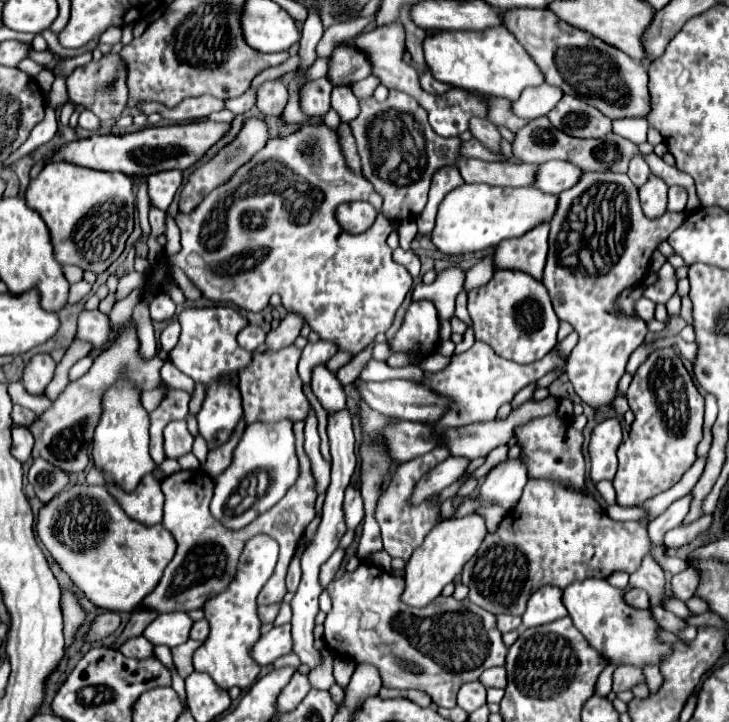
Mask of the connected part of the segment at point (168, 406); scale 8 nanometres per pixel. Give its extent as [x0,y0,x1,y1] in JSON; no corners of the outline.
[149,390,191,480]

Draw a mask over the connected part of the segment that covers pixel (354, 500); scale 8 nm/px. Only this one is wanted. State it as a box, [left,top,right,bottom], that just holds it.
[343,486,363,530]

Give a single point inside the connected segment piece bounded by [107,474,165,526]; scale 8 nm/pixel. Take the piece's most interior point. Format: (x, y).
(145, 504)

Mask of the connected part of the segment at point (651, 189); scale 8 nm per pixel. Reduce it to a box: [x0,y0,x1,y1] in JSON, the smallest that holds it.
[639,176,669,218]

